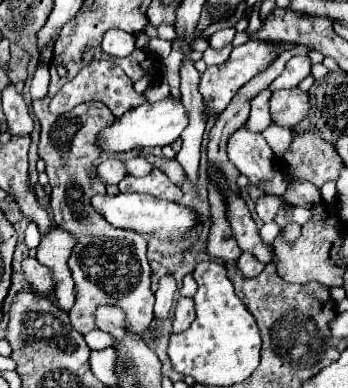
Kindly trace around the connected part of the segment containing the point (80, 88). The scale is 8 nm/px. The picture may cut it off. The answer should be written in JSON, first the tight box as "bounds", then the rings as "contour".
{"bounds":[50,59,144,117],"contour":[[[100,59],[100,61],[92,61],[90,65],[86,65],[72,81],[68,81],[56,95],[54,99],[50,101],[50,111],[52,114],[59,117],[72,111],[76,105],[80,103],[88,103],[88,101],[102,101],[110,107],[110,111],[120,117],[122,113],[138,107],[144,103],[144,97],[140,93],[136,93],[132,89],[132,81],[130,77],[126,77],[126,73],[114,65],[114,61],[108,61],[108,59]]]}

